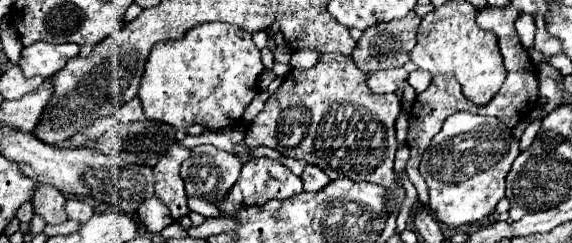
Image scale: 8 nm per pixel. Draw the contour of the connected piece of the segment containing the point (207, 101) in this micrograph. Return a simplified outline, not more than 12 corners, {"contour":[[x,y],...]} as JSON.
{"contour":[[205,22],[157,42],[139,100],[175,128],[233,126],[261,52]]}

